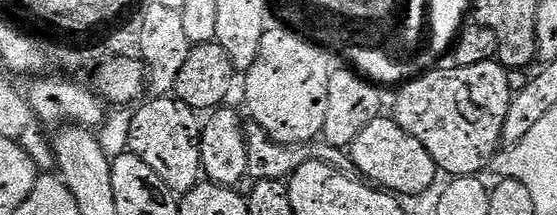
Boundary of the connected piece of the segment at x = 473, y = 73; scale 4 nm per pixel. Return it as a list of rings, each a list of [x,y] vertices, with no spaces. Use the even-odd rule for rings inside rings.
[[[493,59],[480,62],[476,65],[464,65],[462,67],[450,66],[450,68],[438,68],[435,72],[426,72],[423,76],[407,79],[397,89],[398,97],[392,100],[394,112],[392,119],[428,154],[432,154],[434,161],[438,163],[447,177],[478,176],[482,171],[491,167],[492,161],[500,151],[502,131],[504,130],[505,118],[512,99],[512,93],[508,84],[508,71]]]

